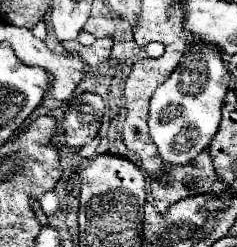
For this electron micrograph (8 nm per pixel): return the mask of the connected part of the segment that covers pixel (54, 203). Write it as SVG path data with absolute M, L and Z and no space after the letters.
M46 192L40 198L40 204L42 204L42 210L50 216L50 214L54 214L60 208L60 196L56 192Z

